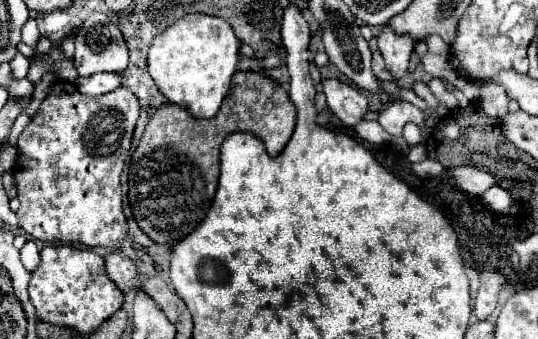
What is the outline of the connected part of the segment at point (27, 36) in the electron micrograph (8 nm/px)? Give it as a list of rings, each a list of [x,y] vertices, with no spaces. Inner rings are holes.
[[[28,20],[22,28],[22,42],[28,44],[28,46],[36,46],[40,40],[40,32],[38,32],[38,26],[36,26],[36,20]]]

